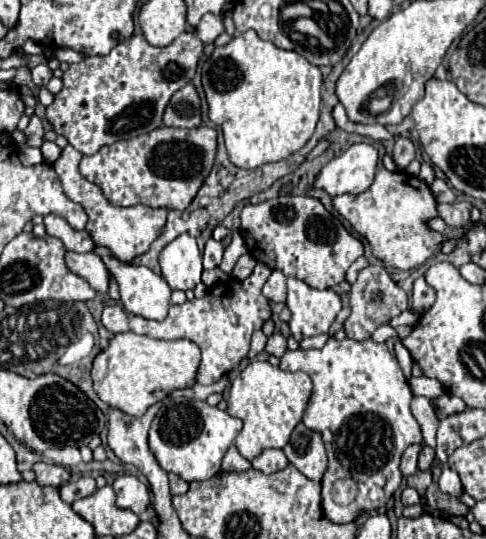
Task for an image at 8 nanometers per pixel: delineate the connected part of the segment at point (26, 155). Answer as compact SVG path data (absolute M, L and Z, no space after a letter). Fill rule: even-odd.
M26 146L22 152L20 152L20 162L24 166L34 166L34 164L42 164L44 158L42 158L42 152L38 148L30 148Z

